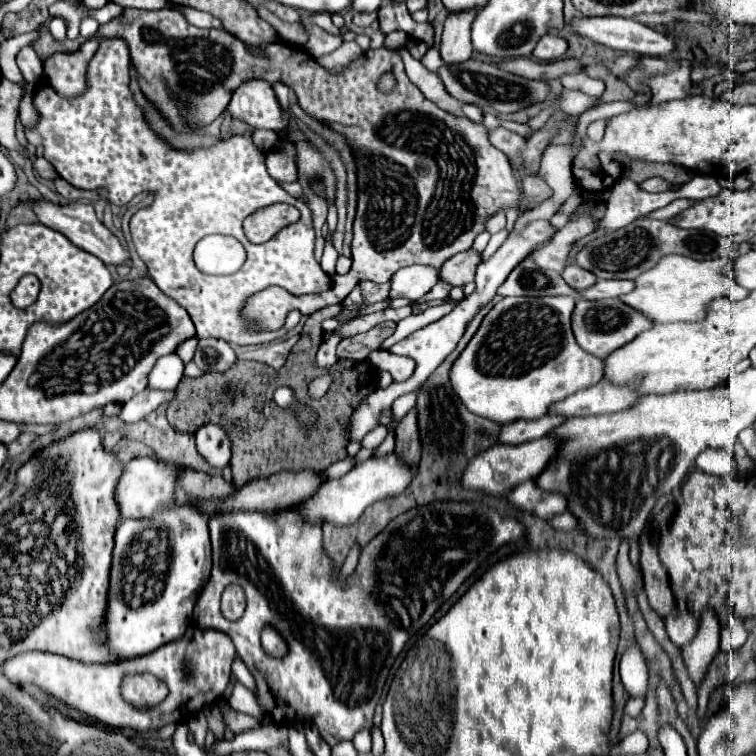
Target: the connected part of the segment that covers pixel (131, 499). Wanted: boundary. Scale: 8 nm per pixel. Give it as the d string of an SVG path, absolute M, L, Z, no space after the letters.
M156 457L132 459L126 465L124 477L120 477L120 485L116 487L122 517L132 517L132 519L152 517L158 507L172 505L178 499L176 485L178 485L178 477L180 477L180 467L182 465L178 465L178 463L162 463Z

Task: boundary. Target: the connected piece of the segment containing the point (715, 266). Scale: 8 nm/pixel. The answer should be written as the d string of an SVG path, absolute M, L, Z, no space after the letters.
M668 255L658 261L656 267L642 273L636 279L636 289L620 297L626 305L640 309L646 317L652 317L656 323L678 323L678 321L698 321L704 317L704 307L708 301L732 295L738 291L738 283L732 275L734 259L710 259L696 261L684 255Z

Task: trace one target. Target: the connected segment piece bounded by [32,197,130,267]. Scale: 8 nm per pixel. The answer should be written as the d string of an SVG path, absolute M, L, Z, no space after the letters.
M40 197L40 199L36 199L36 201L32 203L32 211L34 211L34 215L38 217L38 221L40 221L42 225L46 225L46 227L50 227L50 229L54 229L54 231L60 231L60 233L66 235L76 247L80 247L80 249L84 249L84 251L96 255L96 257L102 259L106 265L118 267L118 265L126 265L126 263L130 261L130 253L120 245L118 237L116 237L112 231L108 231L108 229L96 219L96 213L94 209L92 209L92 205L84 205L84 203L56 205L56 203L52 203L50 199Z

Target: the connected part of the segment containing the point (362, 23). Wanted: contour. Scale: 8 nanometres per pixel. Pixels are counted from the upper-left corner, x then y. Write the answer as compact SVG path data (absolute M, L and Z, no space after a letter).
M372 11L372 13L354 13L352 15L352 23L358 25L358 27L368 27L376 21L378 17L378 11Z

